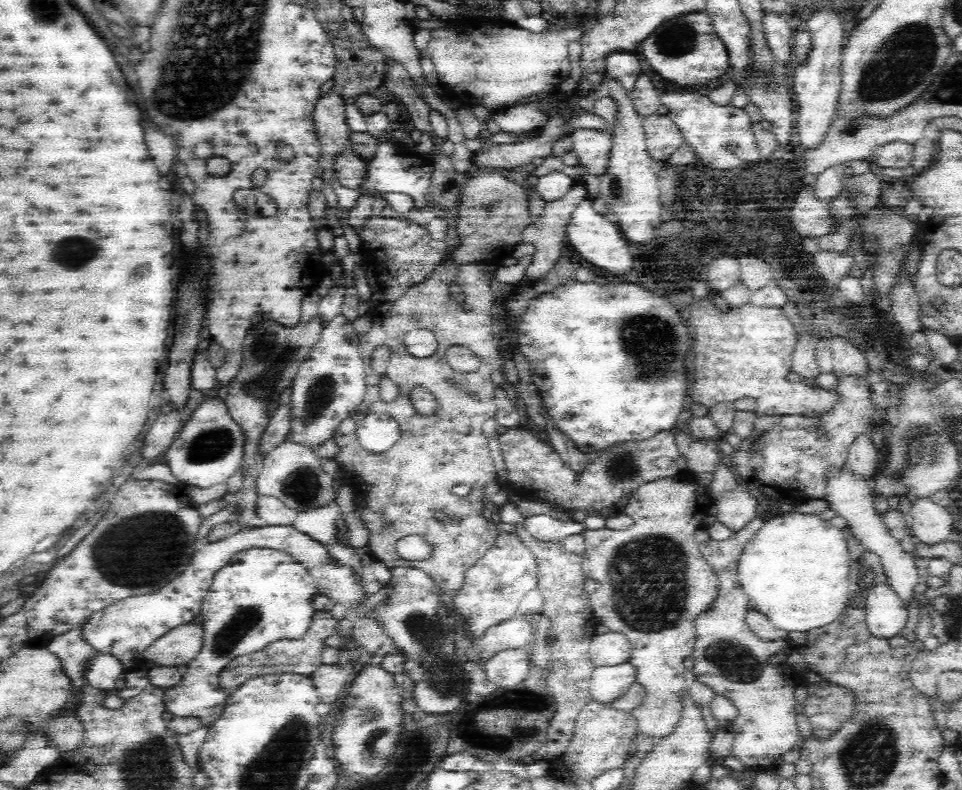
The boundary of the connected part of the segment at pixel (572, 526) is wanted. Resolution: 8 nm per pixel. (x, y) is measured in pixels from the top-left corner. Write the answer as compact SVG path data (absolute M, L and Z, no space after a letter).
M530 516L526 518L524 526L532 538L540 542L556 542L556 544L560 544L560 540L582 534L586 530L586 526L580 522L574 522L574 520L558 522L552 516Z

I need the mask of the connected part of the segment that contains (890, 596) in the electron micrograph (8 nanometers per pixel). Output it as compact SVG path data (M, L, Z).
M878 582L870 588L866 596L866 624L868 630L882 638L890 640L900 634L908 622L908 606L888 584Z

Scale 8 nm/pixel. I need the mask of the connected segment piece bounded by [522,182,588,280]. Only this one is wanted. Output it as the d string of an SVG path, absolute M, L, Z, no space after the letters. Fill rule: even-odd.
M576 182L574 188L572 188L562 200L548 202L544 214L542 214L538 220L534 220L534 224L530 224L530 226L526 226L526 228L522 230L522 244L532 244L532 246L536 248L534 260L532 260L532 264L526 268L528 280L542 280L542 278L552 270L552 266L556 264L556 260L558 260L560 254L562 254L564 236L566 236L566 232L568 232L568 224L570 224L570 220L572 220L572 216L574 216L574 210L576 210L578 204L584 202L584 200L588 200L588 192L586 192L586 188L584 188L582 184Z

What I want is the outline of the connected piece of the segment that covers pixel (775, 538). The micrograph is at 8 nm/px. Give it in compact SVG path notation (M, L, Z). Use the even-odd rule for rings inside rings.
M790 512L772 520L760 528L760 532L748 542L738 562L738 580L744 588L750 608L766 614L774 626L790 632L812 632L816 628L824 628L840 616L848 608L848 596L852 592L850 586L850 550L844 538L844 532L834 528L830 522L802 512Z

